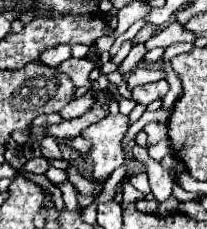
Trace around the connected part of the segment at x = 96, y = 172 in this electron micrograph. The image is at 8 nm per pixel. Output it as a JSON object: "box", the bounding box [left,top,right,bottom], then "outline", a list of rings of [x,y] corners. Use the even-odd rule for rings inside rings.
{"box":[82,115,128,181],"outline":[[[108,115],[106,119],[92,123],[82,131],[82,137],[92,143],[90,159],[92,159],[92,179],[94,181],[106,181],[114,169],[118,169],[126,153],[120,145],[124,133],[128,129],[128,117],[126,115]]]}

